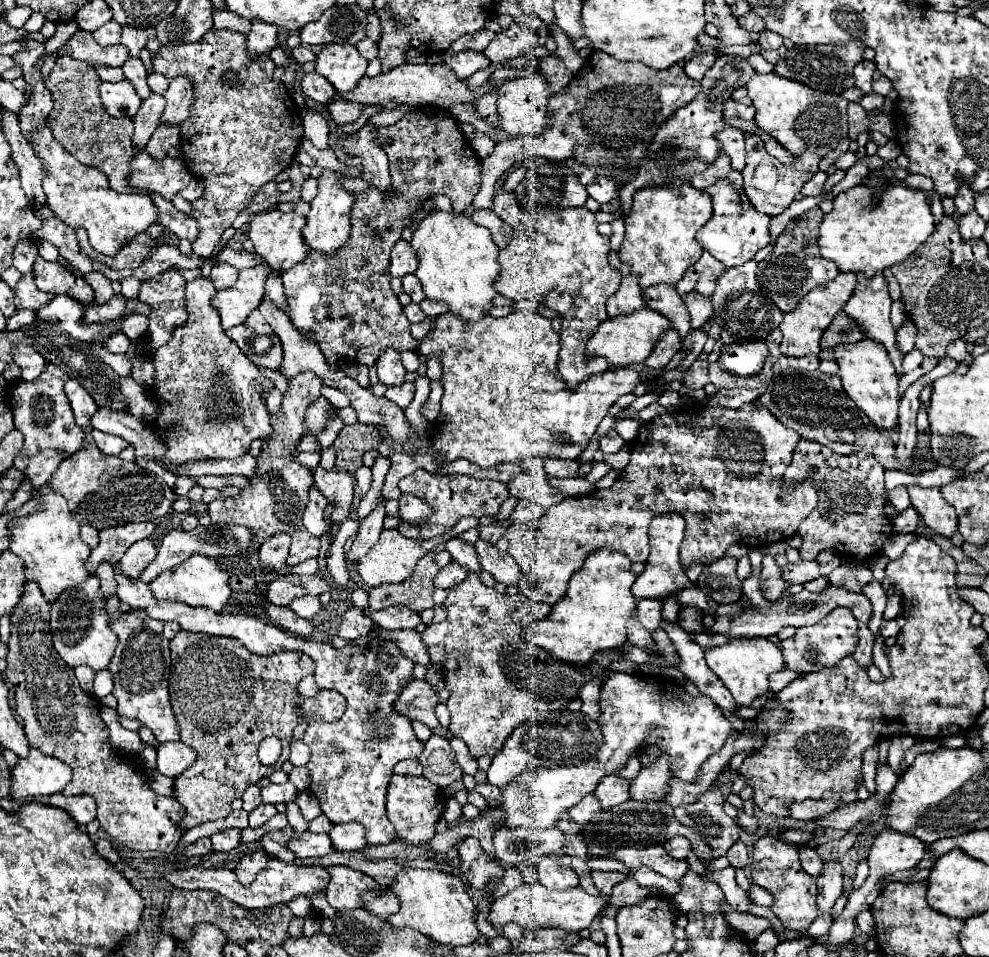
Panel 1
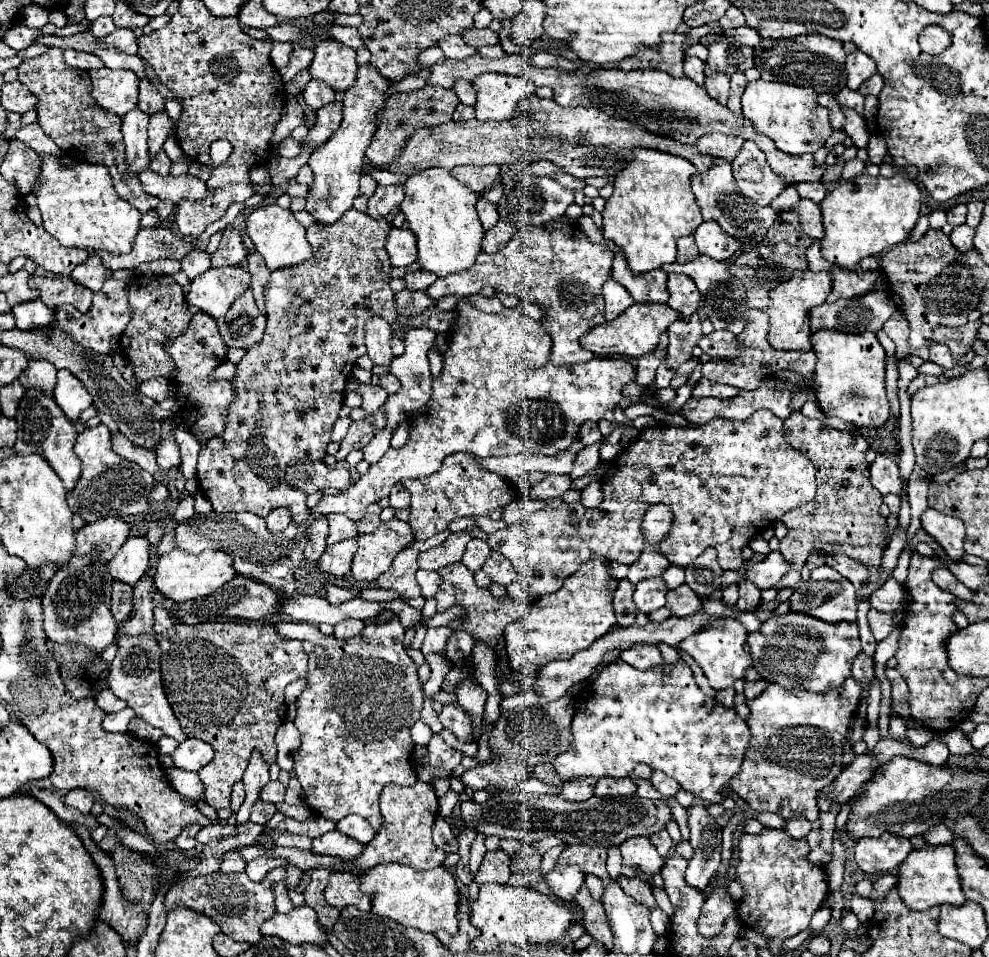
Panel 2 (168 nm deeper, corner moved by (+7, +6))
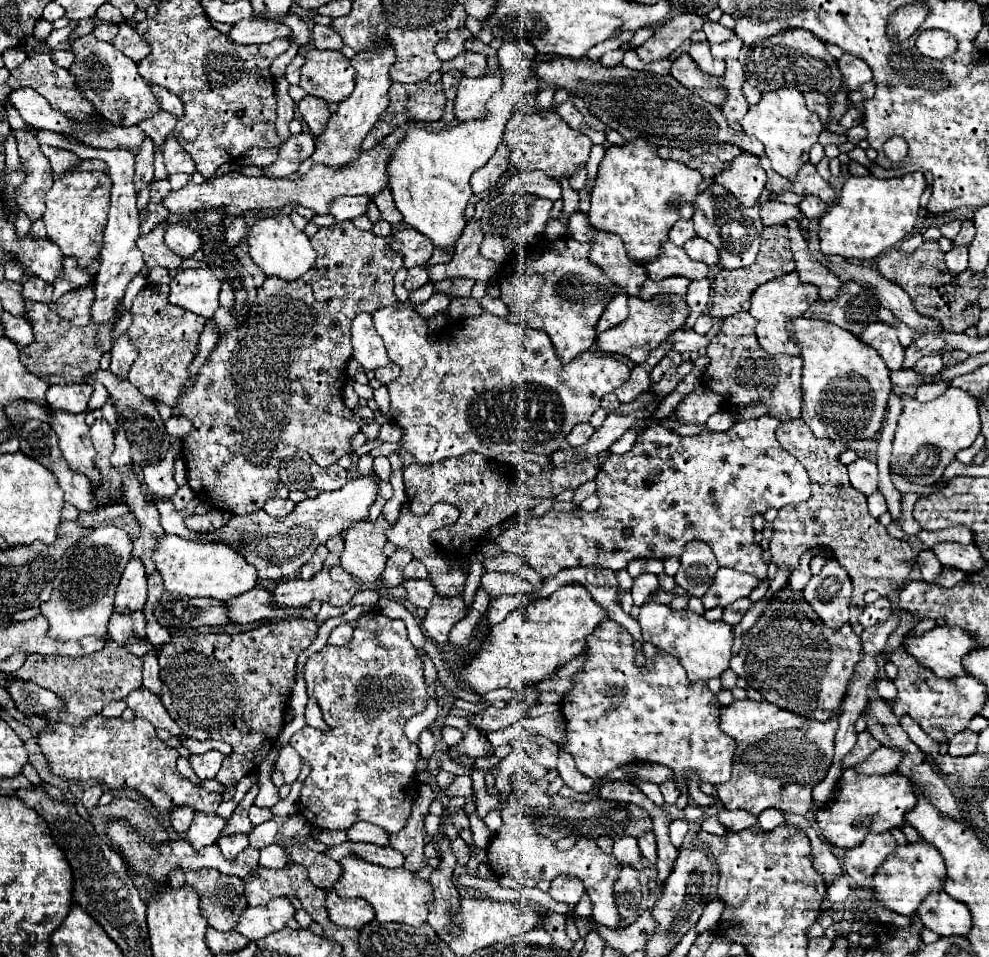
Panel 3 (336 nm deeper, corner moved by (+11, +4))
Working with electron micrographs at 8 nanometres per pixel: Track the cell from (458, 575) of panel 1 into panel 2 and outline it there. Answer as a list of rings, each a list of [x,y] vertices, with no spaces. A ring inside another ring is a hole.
[[[420,569],[420,571],[416,573],[416,581],[418,581],[424,597],[434,597],[436,591],[438,591],[438,585],[440,585],[440,573],[438,573],[438,571]]]

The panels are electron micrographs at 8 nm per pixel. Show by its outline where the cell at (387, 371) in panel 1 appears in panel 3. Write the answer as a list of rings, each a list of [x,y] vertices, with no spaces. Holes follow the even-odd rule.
[[[360,313],[352,321],[352,359],[356,359],[366,371],[368,369],[378,369],[384,367],[388,361],[386,347],[380,339],[380,335],[374,329],[372,315],[370,313]]]

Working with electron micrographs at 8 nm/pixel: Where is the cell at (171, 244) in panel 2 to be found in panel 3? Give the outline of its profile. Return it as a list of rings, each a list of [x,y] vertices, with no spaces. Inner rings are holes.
[[[164,223],[154,227],[148,235],[139,237],[136,245],[144,253],[144,261],[148,267],[160,265],[160,267],[172,271],[182,265],[182,259],[172,249],[168,249],[164,243]]]

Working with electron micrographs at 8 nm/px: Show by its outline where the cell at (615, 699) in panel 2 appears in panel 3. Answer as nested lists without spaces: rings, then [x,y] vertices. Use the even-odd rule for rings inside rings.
[[[606,619],[596,631],[588,637],[588,649],[584,649],[584,665],[576,673],[574,687],[564,695],[562,713],[568,721],[568,743],[560,749],[572,753],[576,767],[592,777],[594,781],[604,777],[608,771],[632,763],[662,763],[680,775],[678,787],[682,793],[688,793],[688,783],[684,777],[686,769],[696,769],[700,781],[720,785],[730,779],[732,773],[732,755],[736,743],[732,737],[722,735],[718,729],[720,703],[716,695],[708,689],[706,683],[692,683],[684,675],[684,667],[670,655],[658,655],[652,663],[652,669],[640,669],[634,665],[632,643],[626,641],[632,635],[622,633],[624,627]]]

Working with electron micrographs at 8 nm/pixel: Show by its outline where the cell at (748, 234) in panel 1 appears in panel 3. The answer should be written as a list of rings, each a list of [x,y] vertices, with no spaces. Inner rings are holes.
[[[694,237],[688,239],[682,247],[686,251],[686,255],[694,261],[702,261],[706,265],[716,265],[718,263],[718,251],[716,247],[712,247],[708,241],[704,241],[702,237]]]

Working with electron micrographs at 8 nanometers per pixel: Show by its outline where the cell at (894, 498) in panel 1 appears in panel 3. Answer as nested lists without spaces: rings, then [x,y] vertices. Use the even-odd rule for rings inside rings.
[[[868,459],[852,461],[848,465],[848,477],[850,477],[850,485],[864,495],[878,491],[878,469],[876,463]]]

